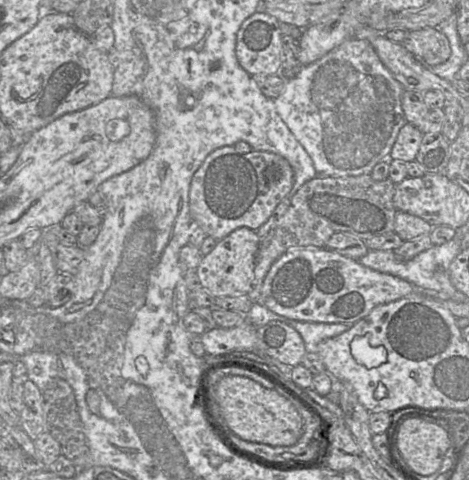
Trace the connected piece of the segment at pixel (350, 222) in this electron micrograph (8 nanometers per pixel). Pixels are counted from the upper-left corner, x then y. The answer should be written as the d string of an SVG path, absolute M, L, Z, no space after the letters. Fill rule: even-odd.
M370 174L347 177L316 176L304 183L291 196L287 211L277 219L266 236L260 238L254 278L247 293L253 303L261 303L261 289L268 270L289 249L325 248L330 237L338 232L353 235L362 241L395 232L395 185L389 179L376 181Z

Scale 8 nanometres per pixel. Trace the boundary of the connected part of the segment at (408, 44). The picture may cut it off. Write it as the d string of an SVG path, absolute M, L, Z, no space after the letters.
M436 28L407 31L402 45L426 66L442 64L451 55L447 37Z

